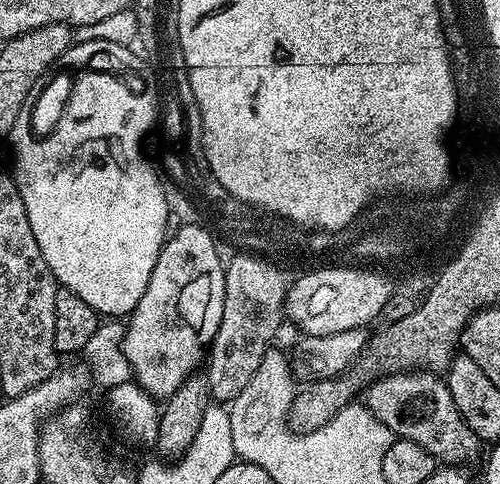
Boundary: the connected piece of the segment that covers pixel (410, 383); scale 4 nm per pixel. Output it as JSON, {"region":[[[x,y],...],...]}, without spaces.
{"region":[[[398,370],[382,375],[365,392],[364,407],[393,431],[394,437],[419,442],[427,454],[436,456],[441,464],[468,465],[483,448],[482,441],[463,422],[463,414],[451,398],[448,383],[440,375],[424,370]]]}

